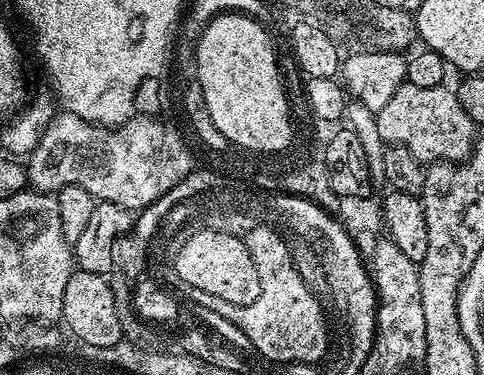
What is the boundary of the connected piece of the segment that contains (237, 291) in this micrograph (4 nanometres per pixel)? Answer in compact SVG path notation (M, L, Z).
M212 229L187 236L179 247L175 269L184 283L198 287L208 295L216 295L216 299L228 299L228 303L233 305L247 305L260 295L260 275L256 275L256 263L252 263L245 240L236 234Z

